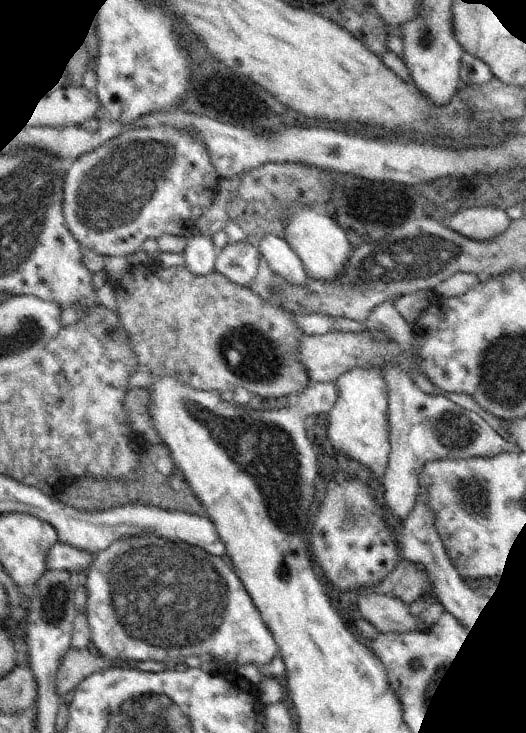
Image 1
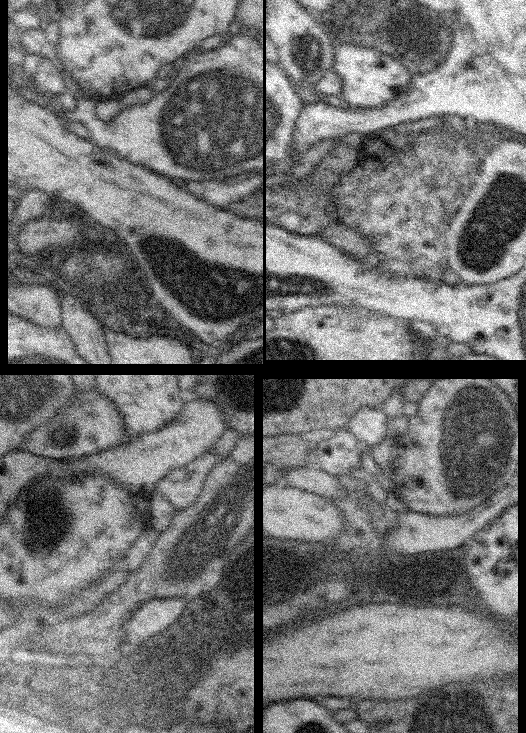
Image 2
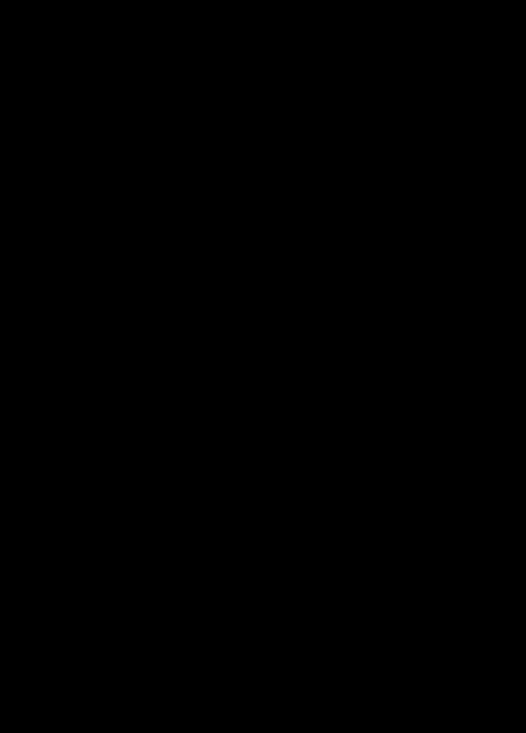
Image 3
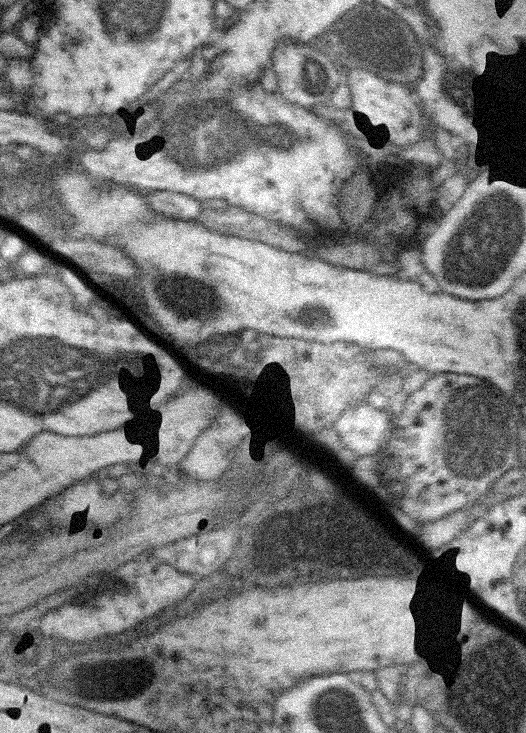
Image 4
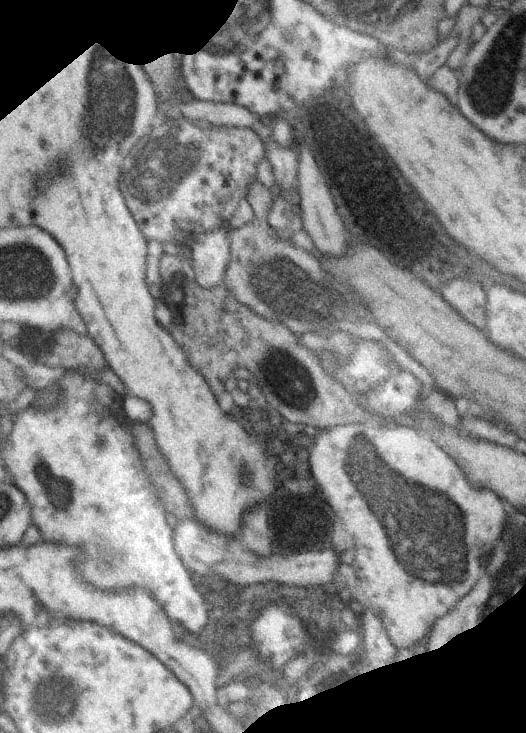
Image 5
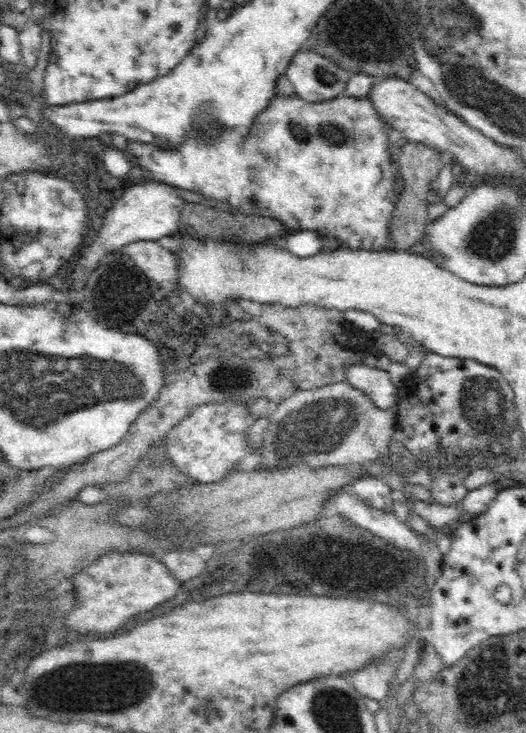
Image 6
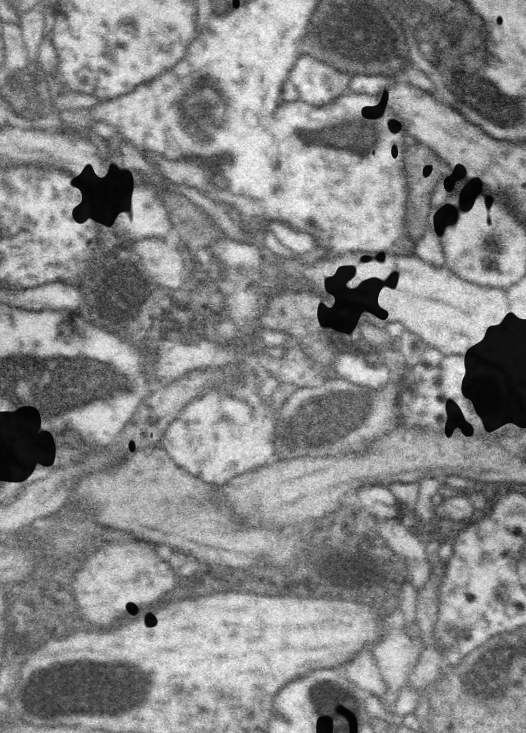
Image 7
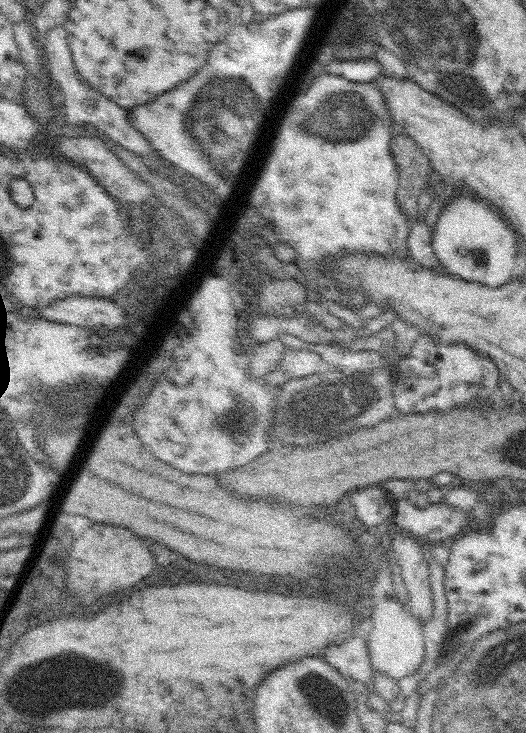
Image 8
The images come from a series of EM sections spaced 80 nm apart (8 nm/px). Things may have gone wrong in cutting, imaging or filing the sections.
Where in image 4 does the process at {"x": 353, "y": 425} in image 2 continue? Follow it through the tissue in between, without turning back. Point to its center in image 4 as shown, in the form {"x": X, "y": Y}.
{"x": 365, "y": 431}

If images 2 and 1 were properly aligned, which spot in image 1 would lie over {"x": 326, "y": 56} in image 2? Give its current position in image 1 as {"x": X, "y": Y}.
{"x": 38, "y": 579}

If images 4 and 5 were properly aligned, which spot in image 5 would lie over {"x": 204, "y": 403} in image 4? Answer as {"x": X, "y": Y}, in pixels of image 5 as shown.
{"x": 355, "y": 388}

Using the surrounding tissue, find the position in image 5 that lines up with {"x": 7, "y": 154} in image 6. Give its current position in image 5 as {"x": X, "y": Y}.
{"x": 261, "y": 699}

